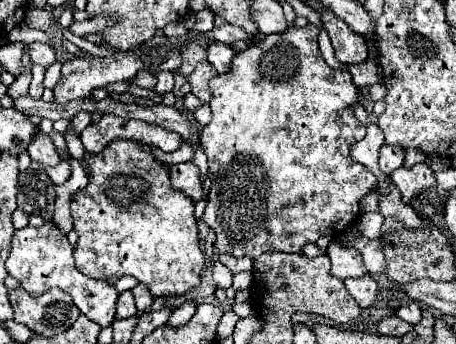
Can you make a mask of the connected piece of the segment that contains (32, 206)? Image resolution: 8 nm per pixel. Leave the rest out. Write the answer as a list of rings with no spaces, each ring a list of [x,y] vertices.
[[[19,172],[17,206],[21,210],[25,210],[27,214],[43,216],[49,222],[53,218],[55,198],[55,184],[45,172]]]

